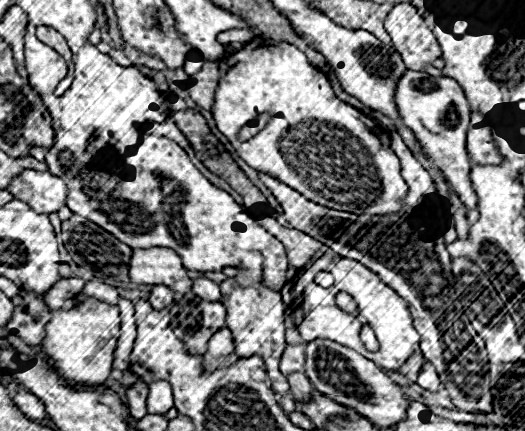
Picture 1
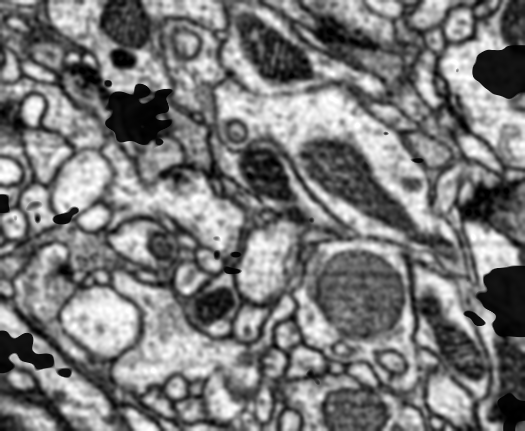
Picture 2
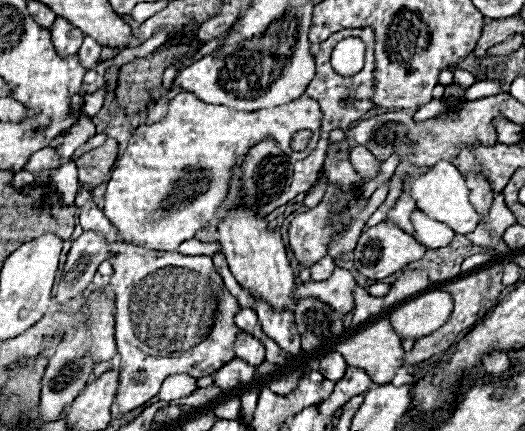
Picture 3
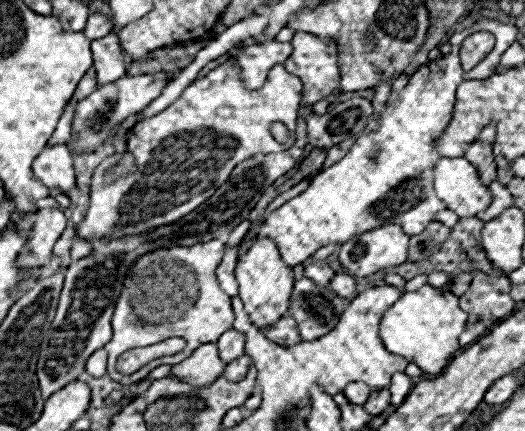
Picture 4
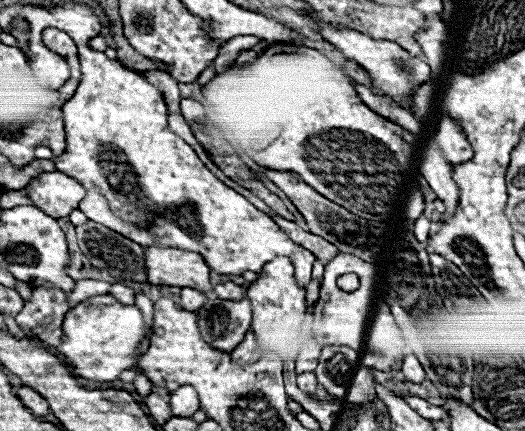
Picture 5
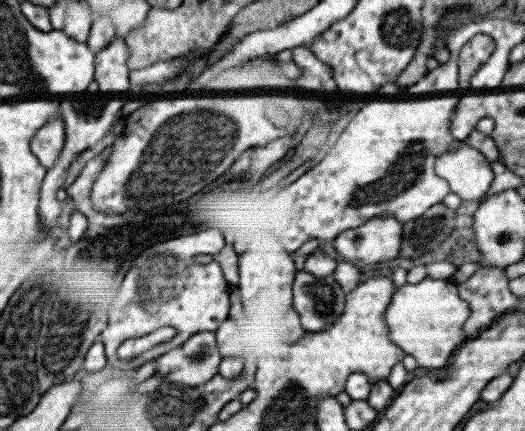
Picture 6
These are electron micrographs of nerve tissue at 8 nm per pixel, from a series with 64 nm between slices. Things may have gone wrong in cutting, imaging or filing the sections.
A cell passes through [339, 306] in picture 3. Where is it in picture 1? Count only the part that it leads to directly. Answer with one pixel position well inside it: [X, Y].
[161, 298]

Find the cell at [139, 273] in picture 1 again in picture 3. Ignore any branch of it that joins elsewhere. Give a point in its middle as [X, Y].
[382, 251]

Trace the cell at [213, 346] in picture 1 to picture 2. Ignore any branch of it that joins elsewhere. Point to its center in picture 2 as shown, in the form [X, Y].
[246, 328]

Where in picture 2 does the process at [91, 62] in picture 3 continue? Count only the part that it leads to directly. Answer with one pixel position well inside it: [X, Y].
[435, 41]

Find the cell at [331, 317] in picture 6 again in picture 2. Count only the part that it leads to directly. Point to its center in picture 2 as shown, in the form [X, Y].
[212, 309]

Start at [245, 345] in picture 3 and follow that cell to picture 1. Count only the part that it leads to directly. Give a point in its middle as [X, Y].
[293, 360]

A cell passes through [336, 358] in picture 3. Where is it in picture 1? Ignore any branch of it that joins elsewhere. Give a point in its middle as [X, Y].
[160, 400]

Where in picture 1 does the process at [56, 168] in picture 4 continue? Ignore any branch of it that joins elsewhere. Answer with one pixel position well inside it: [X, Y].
[483, 149]

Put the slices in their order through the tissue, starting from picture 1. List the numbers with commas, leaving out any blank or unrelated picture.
1, 5, 6, 4, 2, 3

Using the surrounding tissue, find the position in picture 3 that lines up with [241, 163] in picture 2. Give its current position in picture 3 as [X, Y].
[289, 173]

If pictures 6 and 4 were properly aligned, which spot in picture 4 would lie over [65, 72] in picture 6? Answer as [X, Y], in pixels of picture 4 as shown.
[63, 55]

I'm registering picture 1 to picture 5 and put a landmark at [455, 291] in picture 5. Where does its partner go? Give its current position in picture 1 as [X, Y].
[478, 298]

